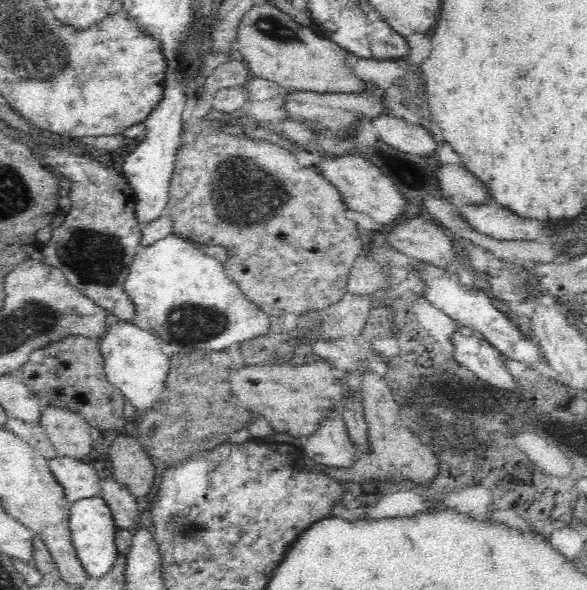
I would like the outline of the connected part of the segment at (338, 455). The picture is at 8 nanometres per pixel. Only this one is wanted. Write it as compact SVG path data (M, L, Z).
M330 416L320 431L302 442L304 453L316 464L329 467L354 467L359 460L359 451L347 432L347 426L338 416Z

